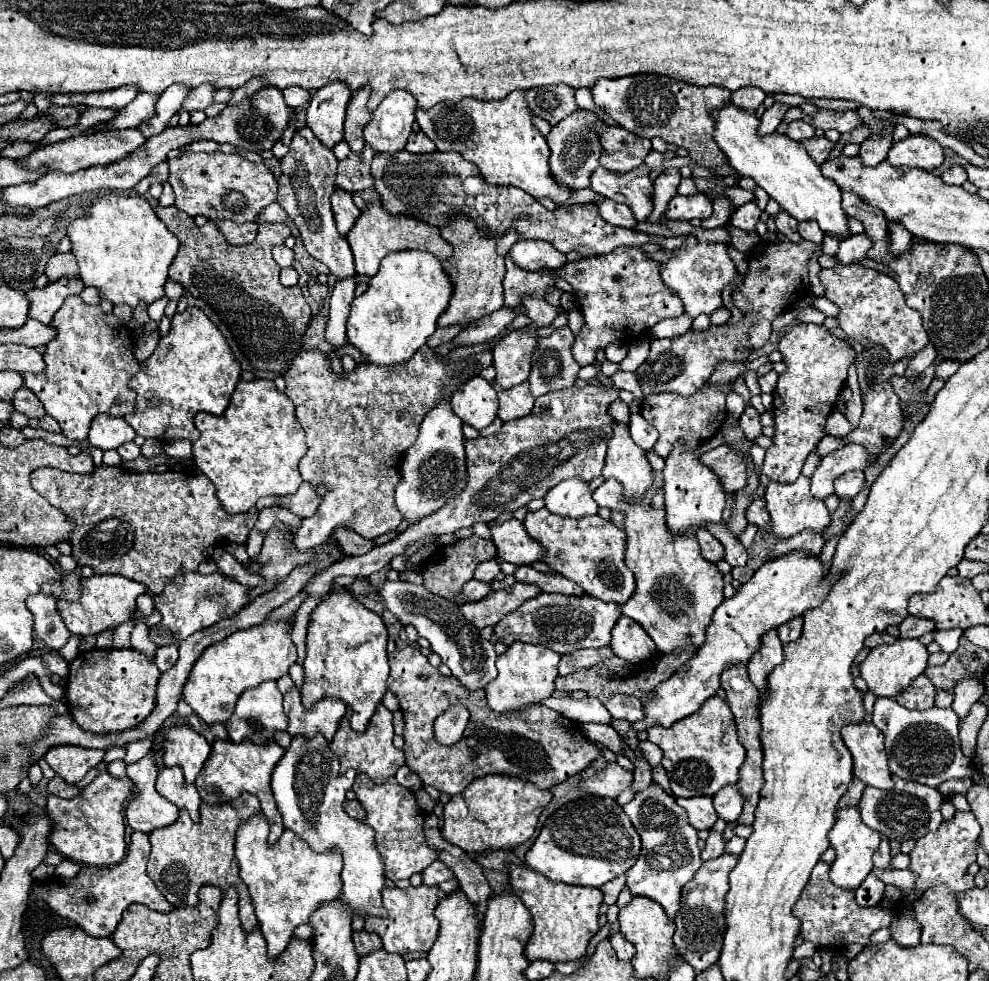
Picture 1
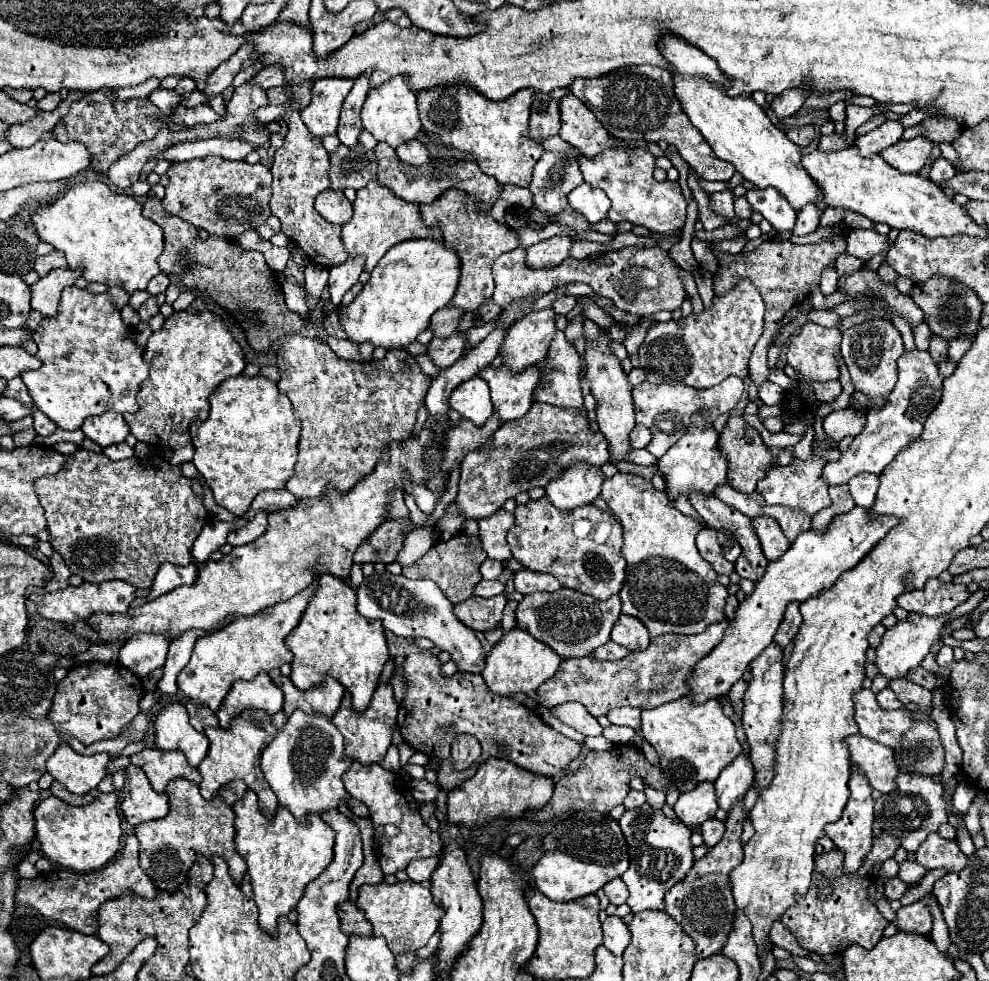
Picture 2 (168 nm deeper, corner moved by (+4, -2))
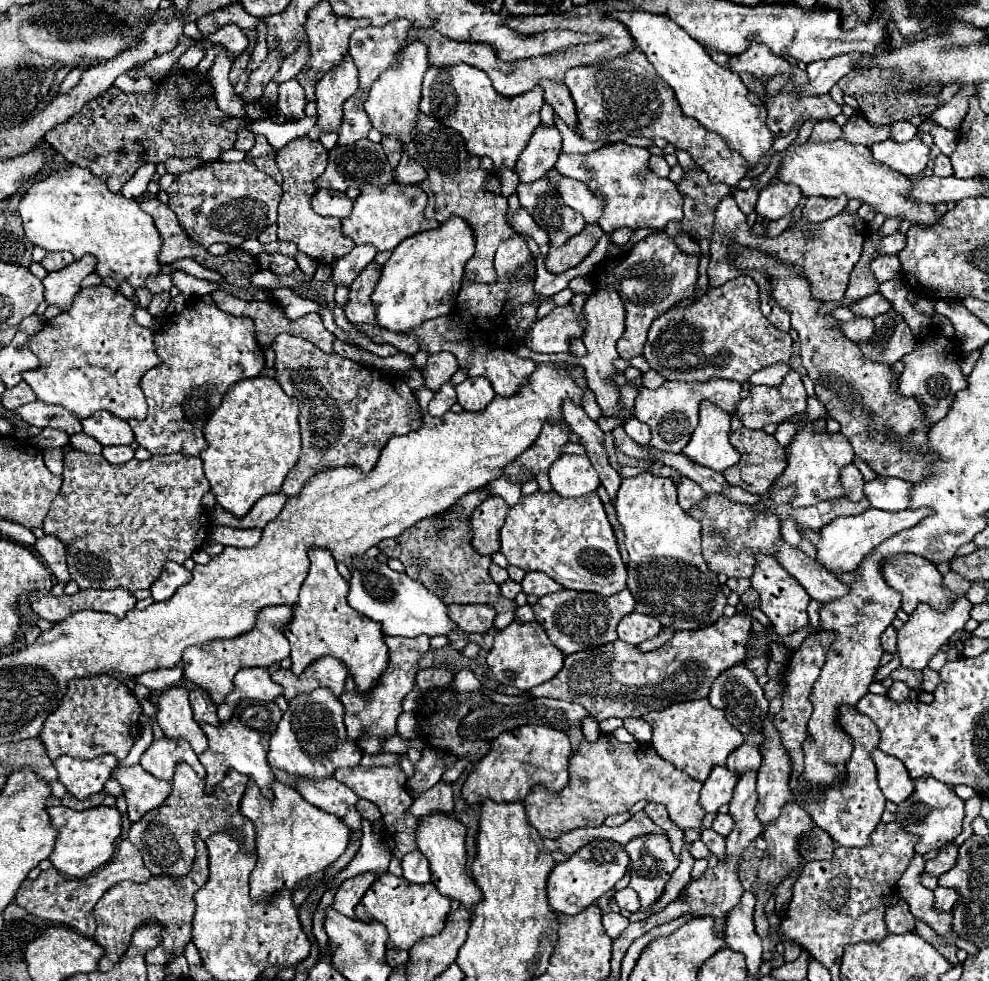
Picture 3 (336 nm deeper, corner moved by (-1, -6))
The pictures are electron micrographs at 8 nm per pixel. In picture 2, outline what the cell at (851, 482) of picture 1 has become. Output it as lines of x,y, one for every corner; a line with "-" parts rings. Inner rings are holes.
857,475
849,481
851,497
855,499
855,503
859,507
865,507
865,509
873,507
877,487
879,487
879,477
877,475

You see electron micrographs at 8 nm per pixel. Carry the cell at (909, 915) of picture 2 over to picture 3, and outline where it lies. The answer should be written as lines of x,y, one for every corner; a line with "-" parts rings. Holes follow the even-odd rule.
946,887
934,889
934,907
938,907
938,911
952,911
956,899
958,899
958,893
952,889
946,889

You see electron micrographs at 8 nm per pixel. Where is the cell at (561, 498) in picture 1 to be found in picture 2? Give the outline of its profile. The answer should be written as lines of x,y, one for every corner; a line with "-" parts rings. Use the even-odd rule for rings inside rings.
577,463
561,471
561,475
547,483
545,491
553,505
559,509
575,509
593,503
599,493
605,475
599,467
589,463

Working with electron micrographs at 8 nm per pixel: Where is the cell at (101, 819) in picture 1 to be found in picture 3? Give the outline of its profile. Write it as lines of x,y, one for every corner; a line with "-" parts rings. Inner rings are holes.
56,805
56,807
48,807
46,811
50,815
52,827
58,831
56,847
50,855
50,861
60,873
82,879
92,871
100,869
102,865
106,865
116,853
116,839
122,831
122,815
116,807
98,805
86,811
72,811
66,809
64,805

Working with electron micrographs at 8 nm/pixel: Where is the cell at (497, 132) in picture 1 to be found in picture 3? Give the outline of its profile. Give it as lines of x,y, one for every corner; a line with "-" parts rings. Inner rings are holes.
458,63
450,67
430,67
424,75
420,111
438,119
464,137
466,149
476,157
490,157
494,171
514,169
516,159
526,147
532,131
540,125
540,107
544,103
542,87
534,87
524,95
502,97
494,91
490,77
472,65

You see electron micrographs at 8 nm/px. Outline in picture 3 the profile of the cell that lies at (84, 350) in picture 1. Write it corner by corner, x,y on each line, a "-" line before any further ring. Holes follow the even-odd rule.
106,285
80,289
68,311
46,321
44,329
28,339
28,347
40,359
40,369
26,371
22,379
32,387
40,401
62,405
66,411
78,415
80,421
102,409
118,419
144,419
146,401
140,389
140,379
146,371
156,367
160,359
154,351
154,333
146,327
140,327
134,321
132,311
134,303

